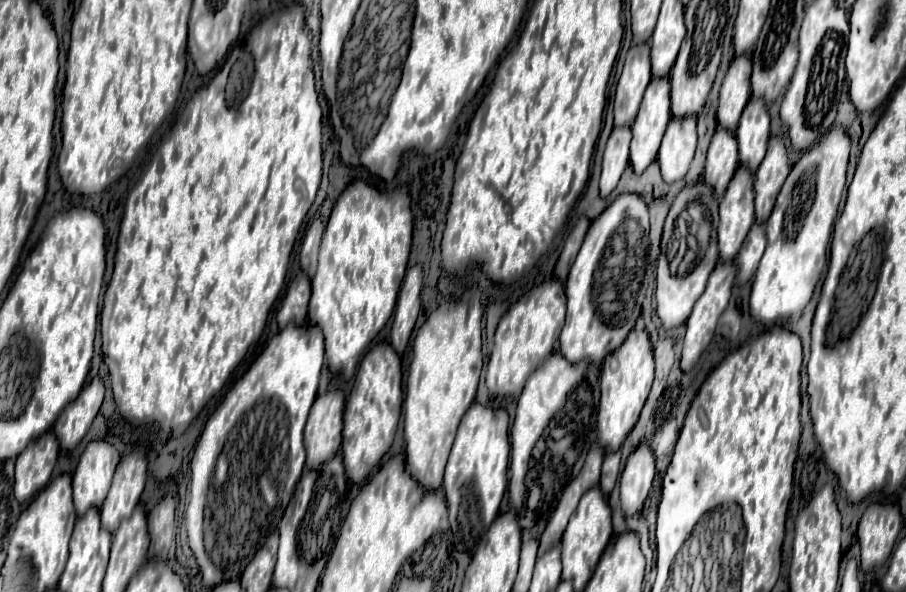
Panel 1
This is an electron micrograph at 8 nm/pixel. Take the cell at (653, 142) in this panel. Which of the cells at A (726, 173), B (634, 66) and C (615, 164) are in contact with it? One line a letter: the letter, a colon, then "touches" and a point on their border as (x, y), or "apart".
A: apart
B: touches (640, 102)
C: touches (629, 145)

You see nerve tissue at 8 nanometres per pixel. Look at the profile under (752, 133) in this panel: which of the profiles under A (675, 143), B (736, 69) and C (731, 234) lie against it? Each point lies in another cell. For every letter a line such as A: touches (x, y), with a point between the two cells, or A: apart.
A: apart
B: touches (742, 114)
C: touches (747, 169)

